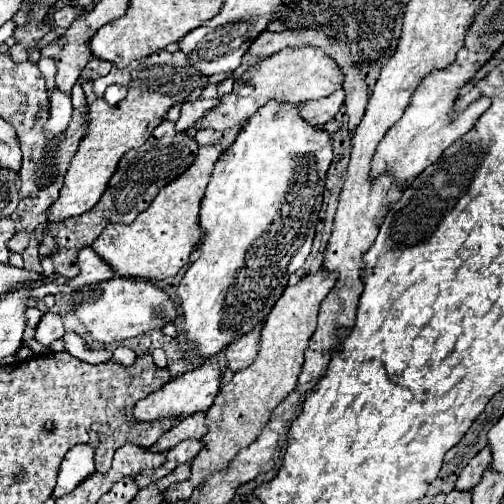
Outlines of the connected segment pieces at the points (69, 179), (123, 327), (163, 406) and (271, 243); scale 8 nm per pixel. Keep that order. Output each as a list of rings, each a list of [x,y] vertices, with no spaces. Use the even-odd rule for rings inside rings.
[[[158,51],[138,61],[134,77],[128,85],[128,95],[116,107],[110,107],[104,99],[96,99],[98,105],[90,105],[88,113],[88,133],[82,137],[76,155],[70,159],[70,169],[64,175],[64,185],[58,199],[48,209],[50,221],[60,223],[68,217],[76,217],[92,209],[106,191],[120,157],[128,149],[140,147],[150,137],[152,129],[160,125],[166,111],[172,105],[182,103],[184,97],[192,89],[202,87],[204,81],[206,77],[192,69],[188,57],[182,51]]]
[[[112,277],[112,281],[86,285],[84,289],[72,291],[70,295],[74,299],[74,307],[70,311],[84,327],[88,327],[90,337],[100,345],[110,345],[128,337],[142,335],[150,329],[160,329],[180,315],[176,303],[164,291],[156,289],[152,283],[132,281],[124,277]]]
[[[206,363],[198,369],[192,369],[180,377],[170,379],[164,387],[160,387],[158,391],[150,393],[148,397],[140,399],[134,405],[134,421],[136,423],[144,423],[144,421],[156,421],[156,419],[182,419],[188,415],[194,415],[198,411],[208,411],[216,393],[220,387],[220,367],[216,363]]]
[[[268,101],[268,105],[258,109],[244,123],[234,145],[230,145],[230,149],[226,149],[222,159],[214,165],[210,183],[200,203],[202,239],[196,245],[196,261],[190,263],[176,289],[186,345],[196,347],[202,359],[210,359],[236,337],[242,337],[262,323],[272,309],[270,303],[278,301],[286,289],[288,277],[298,269],[300,261],[306,261],[312,247],[314,225],[318,221],[324,179],[330,163],[330,135],[320,127],[308,125],[298,115],[296,105]],[[304,161],[312,161],[316,169],[304,169]]]

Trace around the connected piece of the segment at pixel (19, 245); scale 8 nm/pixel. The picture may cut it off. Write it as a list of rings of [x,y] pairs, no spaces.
[[[18,233],[18,235],[14,235],[14,237],[8,241],[8,249],[10,249],[10,251],[16,251],[16,253],[22,253],[22,251],[26,249],[28,241],[30,241],[30,235]]]

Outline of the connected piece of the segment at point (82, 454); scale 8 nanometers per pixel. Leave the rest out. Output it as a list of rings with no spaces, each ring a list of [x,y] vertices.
[[[74,445],[66,453],[66,457],[60,465],[54,495],[62,497],[62,495],[70,493],[90,473],[94,473],[94,449],[88,445]]]

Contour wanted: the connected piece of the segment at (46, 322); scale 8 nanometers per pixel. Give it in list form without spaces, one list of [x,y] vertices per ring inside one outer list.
[[[44,313],[36,325],[36,331],[34,331],[34,339],[40,343],[40,345],[46,345],[50,347],[52,341],[60,339],[64,335],[64,325],[62,325],[62,317],[56,315],[56,313]]]

